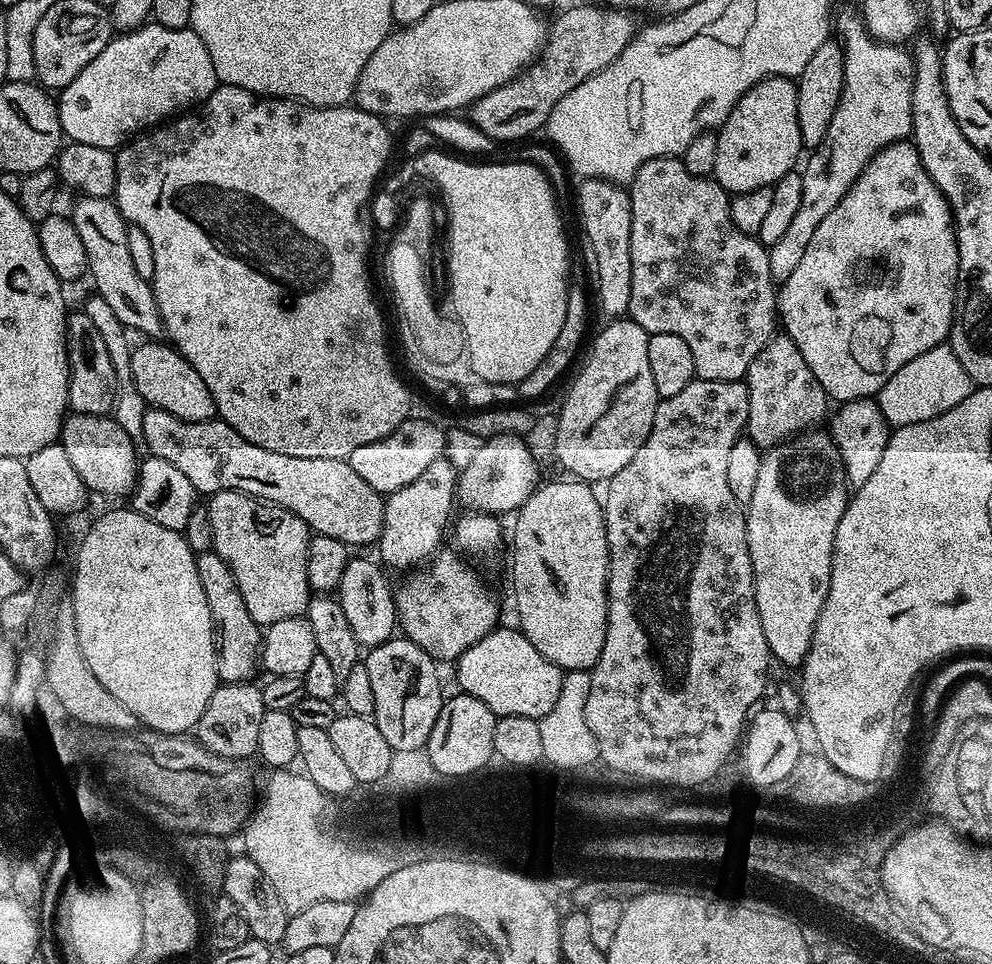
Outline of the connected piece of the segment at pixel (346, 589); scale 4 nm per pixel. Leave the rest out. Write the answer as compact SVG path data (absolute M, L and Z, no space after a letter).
M364 556L357 560L356 557L349 559L346 570L342 570L338 589L338 599L346 613L346 622L350 622L350 630L354 630L356 641L368 650L391 640L398 628L394 588L388 585L384 577L385 569L373 560L367 560Z

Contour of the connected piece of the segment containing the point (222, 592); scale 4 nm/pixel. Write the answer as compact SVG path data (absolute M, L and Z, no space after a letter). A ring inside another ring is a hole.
M216 551L199 553L196 565L198 582L202 582L202 591L206 594L206 602L210 606L216 634L216 675L226 684L243 684L251 681L255 677L252 675L255 674L256 668L258 672L261 625L256 624L254 618L250 618L230 566L226 566L226 562Z

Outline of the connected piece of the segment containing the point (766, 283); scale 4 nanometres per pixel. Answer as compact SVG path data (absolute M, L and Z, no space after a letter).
M659 156L646 162L638 170L630 185L632 197L632 225L630 226L630 306L627 315L642 330L649 334L678 334L686 346L690 346L690 354L694 358L696 376L702 380L744 380L750 370L754 358L768 345L778 328L778 295L777 281L770 274L770 258L768 248L761 244L756 236L746 234L738 228L732 217L732 206L729 193L721 184L712 178L701 178L686 170L683 159L675 156Z

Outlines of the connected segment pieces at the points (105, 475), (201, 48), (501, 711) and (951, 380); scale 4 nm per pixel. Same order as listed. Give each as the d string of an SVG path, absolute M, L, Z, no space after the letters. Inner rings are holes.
M77 412L65 415L58 443L66 450L74 470L78 470L78 478L82 478L89 493L124 497L131 493L136 484L136 472L140 468L140 460L136 456L137 441L126 434L126 430L122 430L111 415L95 416Z
M149 22L142 28L117 35L104 47L102 54L98 54L98 58L94 58L78 78L74 78L74 82L59 89L60 127L69 141L116 150L127 144L133 134L151 129L175 117L181 110L199 105L217 86L214 62L210 62L202 38L198 38L191 27L167 28Z
M497 627L495 632L486 634L486 638L474 642L474 646L470 646L470 650L466 650L455 661L459 691L463 695L478 698L478 702L486 702L486 706L490 706L497 717L525 716L539 720L541 716L550 714L550 709L557 701L564 672L558 665L548 661L525 638L523 632L512 628Z
M945 342L906 362L906 366L902 366L902 370L898 370L898 374L894 374L886 386L882 386L878 403L888 425L893 429L906 428L946 414L946 410L958 406L958 402L973 391L970 374L966 374L962 362L958 362L958 354L954 354L951 343Z

